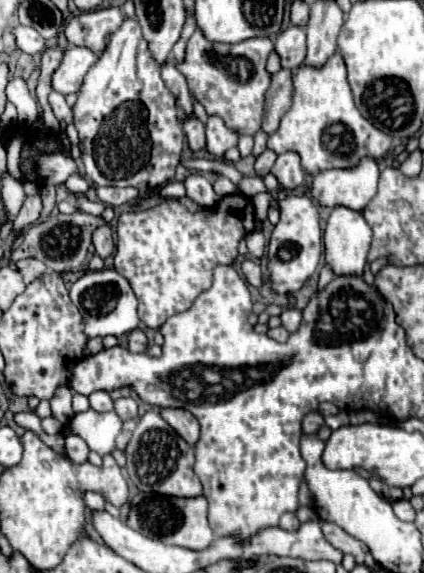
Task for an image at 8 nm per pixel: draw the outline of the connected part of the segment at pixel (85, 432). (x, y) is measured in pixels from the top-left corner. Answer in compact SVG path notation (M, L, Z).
M86 410L76 414L70 424L62 430L62 434L74 432L78 434L90 450L98 452L100 456L110 454L114 450L114 440L122 430L122 420L116 412L94 412Z

